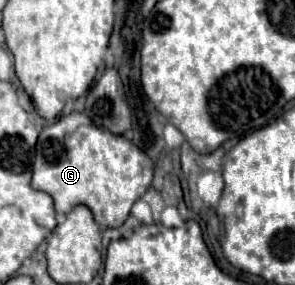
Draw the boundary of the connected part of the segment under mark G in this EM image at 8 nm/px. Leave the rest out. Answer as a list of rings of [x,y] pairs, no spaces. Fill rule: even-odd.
[[[71,112],[41,130],[35,146],[33,180],[35,190],[47,192],[55,200],[55,212],[67,214],[73,206],[87,206],[103,228],[121,226],[135,200],[139,200],[153,180],[153,162],[127,138],[97,128],[85,114]]]

